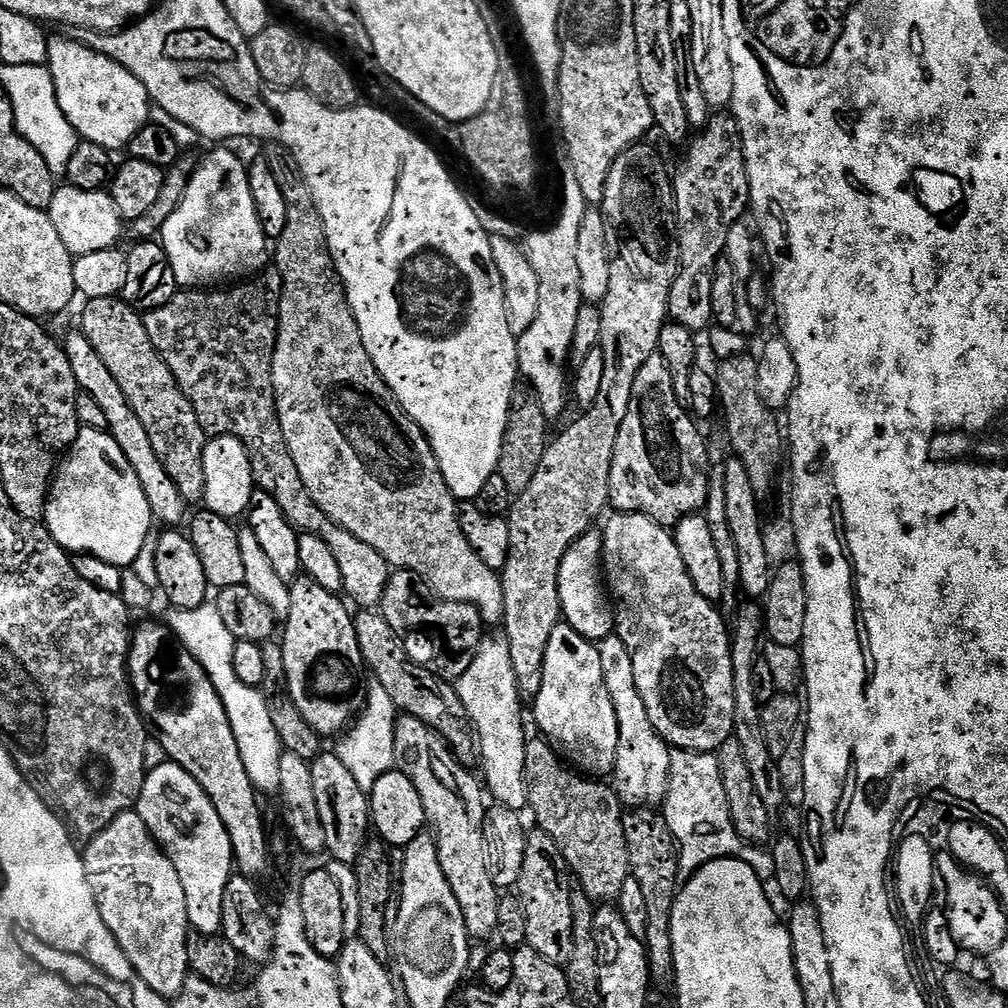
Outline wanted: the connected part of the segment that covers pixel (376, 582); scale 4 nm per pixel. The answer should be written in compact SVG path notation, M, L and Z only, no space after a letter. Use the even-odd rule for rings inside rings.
M264 270L255 278L249 279L247 282L237 283L229 292L218 292L222 290L180 290L170 302L166 302L166 306L158 306L153 312L144 312L144 325L150 334L150 342L154 342L154 346L158 350L158 354L166 362L166 366L174 374L174 378L178 382L178 386L186 394L188 401L194 406L194 410L198 414L198 422L202 426L205 436L209 438L218 436L237 436L242 443L248 448L249 454L252 456L254 478L256 479L257 489L261 493L265 492L270 499L274 500L285 518L289 520L291 527L301 534L309 536L317 536L322 538L336 557L339 569L342 570L342 578L344 582L343 595L347 597L353 605L361 604L364 608L379 609L382 598L386 594L388 580L391 579L393 569L386 562L386 558L382 558L382 554L378 554L378 550L374 550L374 546L366 546L366 542L362 542L362 538L356 538L354 534L350 534L350 530L346 530L342 526L338 526L333 520L320 509L318 502L314 502L314 498L310 498L310 494L306 490L306 486L302 486L302 474L298 474L298 466L294 466L294 458L290 458L290 450L286 446L286 438L282 432L280 419L278 418L278 410L276 409L276 391L274 390L274 350L276 349L276 339L278 338L278 326L280 325L280 299L282 298L282 290L284 289L284 279L282 274L275 270Z

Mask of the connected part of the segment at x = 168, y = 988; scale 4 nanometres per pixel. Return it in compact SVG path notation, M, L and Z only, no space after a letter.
M139 811L117 812L101 828L104 829L89 842L88 849L85 847L82 852L98 910L106 926L114 934L118 946L122 946L126 958L130 958L134 970L138 970L146 986L150 986L150 990L154 990L159 996L175 998L183 991L190 975L190 925L182 878L178 878L174 862L170 862L160 843L150 834L146 822L142 822Z

